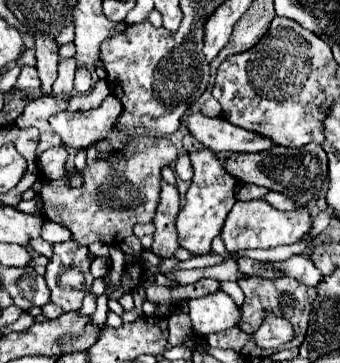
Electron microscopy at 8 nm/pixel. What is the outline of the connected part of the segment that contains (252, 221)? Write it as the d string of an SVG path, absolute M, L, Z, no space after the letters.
M264 198L250 202L236 202L230 214L226 216L222 228L222 240L228 252L246 250L246 248L276 248L282 244L294 244L312 228L312 212L308 208L298 208L292 212L282 212L268 204Z

